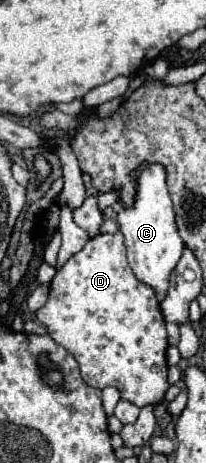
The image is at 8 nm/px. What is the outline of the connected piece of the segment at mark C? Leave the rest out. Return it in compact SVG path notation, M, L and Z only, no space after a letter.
M152 163L148 169L144 169L138 175L136 183L136 197L134 203L122 211L118 211L118 225L126 239L128 247L128 261L132 265L132 271L140 281L150 285L156 291L158 301L162 301L168 293L168 277L172 269L176 267L176 261L180 261L180 253L184 249L184 243L178 235L172 199L166 189L166 169L160 163Z

